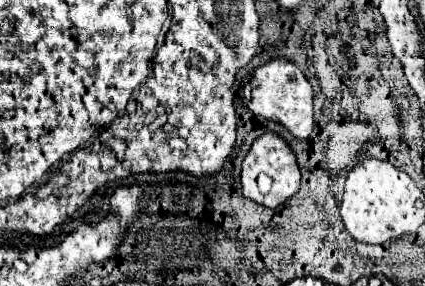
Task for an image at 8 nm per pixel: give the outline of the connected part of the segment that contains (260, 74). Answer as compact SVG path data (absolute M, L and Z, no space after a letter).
M273 57L251 73L249 109L261 119L273 119L285 125L297 139L309 139L313 131L313 87L303 71L287 57Z

